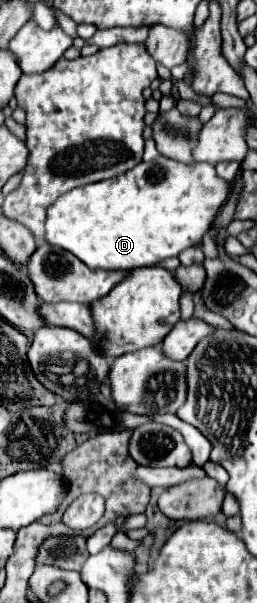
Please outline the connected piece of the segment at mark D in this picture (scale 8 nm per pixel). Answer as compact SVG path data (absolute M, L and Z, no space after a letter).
M159 155L123 175L83 185L57 199L47 209L47 243L63 247L91 269L151 267L183 249L197 245L229 195L229 183L219 179L215 165L183 165Z

